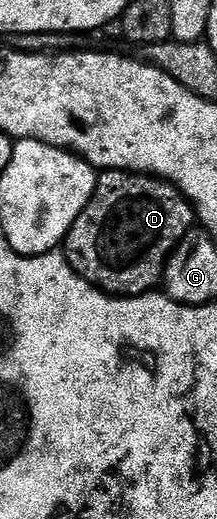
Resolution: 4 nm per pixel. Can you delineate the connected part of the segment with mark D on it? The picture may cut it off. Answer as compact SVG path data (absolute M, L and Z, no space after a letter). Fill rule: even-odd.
M103 170L98 174L92 200L66 234L64 253L70 267L85 282L92 283L105 294L136 298L139 294L151 293L157 287L154 285L163 281L168 260L186 233L195 229L195 226L194 207L176 186L148 174L135 174L129 170Z

